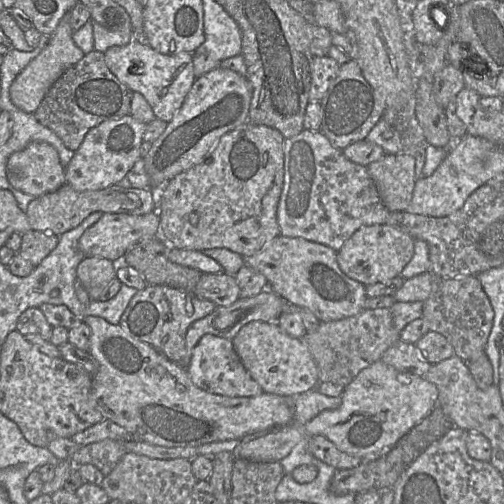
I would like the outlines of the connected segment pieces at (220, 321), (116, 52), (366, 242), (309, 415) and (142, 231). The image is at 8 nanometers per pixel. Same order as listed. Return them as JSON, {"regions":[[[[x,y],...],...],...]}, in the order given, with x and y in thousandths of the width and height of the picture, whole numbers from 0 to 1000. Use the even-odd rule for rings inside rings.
{"regions":[[[[528,571],[504,589],[474,591],[454,607],[431,607],[421,621],[383,639],[369,659],[367,706],[355,718],[363,730],[371,730],[377,720],[381,696],[399,669],[407,663],[421,663],[460,675],[474,655],[498,637],[544,637],[563,617],[565,597],[536,571]]],[[[282,75],[206,103],[208,123],[232,157],[260,181],[284,188],[312,236],[335,242],[359,214],[387,161],[381,105],[329,109],[302,97]]],[[[770,444],[718,448],[669,500],[669,520],[683,544],[724,567],[768,560],[796,546],[821,504],[823,474]]],[[[627,770],[593,782],[581,790],[581,839],[601,845],[639,815],[669,812],[677,794],[677,786],[651,788],[637,782]]],[[[312,419],[284,427],[206,423],[159,470],[157,496],[171,508],[192,508],[224,520],[242,520],[250,500],[274,480],[317,468],[317,431]]]]}

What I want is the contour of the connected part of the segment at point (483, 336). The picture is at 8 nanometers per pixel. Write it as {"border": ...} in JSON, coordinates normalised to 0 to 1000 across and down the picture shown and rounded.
{"border":[[[915,548],[869,560],[867,573],[839,599],[837,631],[853,657],[887,671],[899,687],[901,704],[931,718],[962,700],[980,615],[946,548]]]}

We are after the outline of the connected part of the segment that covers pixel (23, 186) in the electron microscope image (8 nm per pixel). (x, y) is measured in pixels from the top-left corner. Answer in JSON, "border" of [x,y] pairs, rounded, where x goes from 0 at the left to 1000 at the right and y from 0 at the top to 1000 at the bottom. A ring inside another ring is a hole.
{"border":[[[63,282],[28,302],[14,317],[12,349],[26,373],[71,391],[101,383],[131,365],[131,333],[121,325],[113,298],[91,282]]]}

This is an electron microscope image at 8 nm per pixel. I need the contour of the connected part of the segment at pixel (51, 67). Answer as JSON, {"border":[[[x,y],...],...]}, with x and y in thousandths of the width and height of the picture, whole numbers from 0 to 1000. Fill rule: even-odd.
{"border":[[[137,24],[129,30],[107,63],[95,71],[95,85],[28,157],[20,171],[20,196],[40,218],[67,224],[107,163],[169,107],[151,91],[143,73],[145,60],[137,46]]]}

